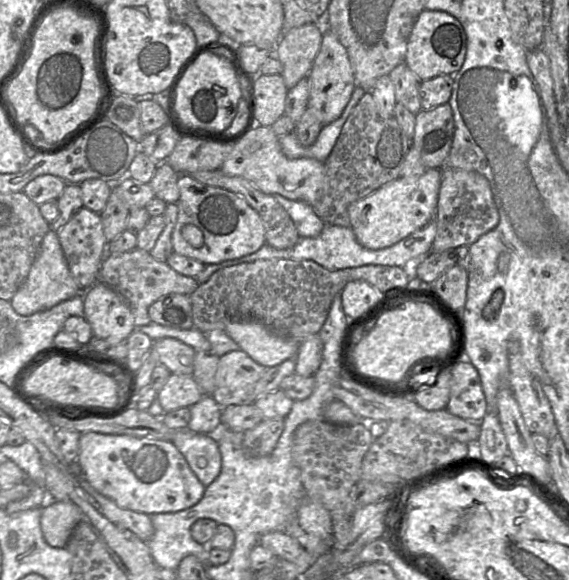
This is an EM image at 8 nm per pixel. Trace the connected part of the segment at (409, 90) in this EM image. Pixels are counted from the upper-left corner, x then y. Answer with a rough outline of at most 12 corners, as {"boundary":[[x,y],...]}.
{"boundary":[[406,65],[389,77],[396,102],[417,114],[422,110],[422,82]]}

